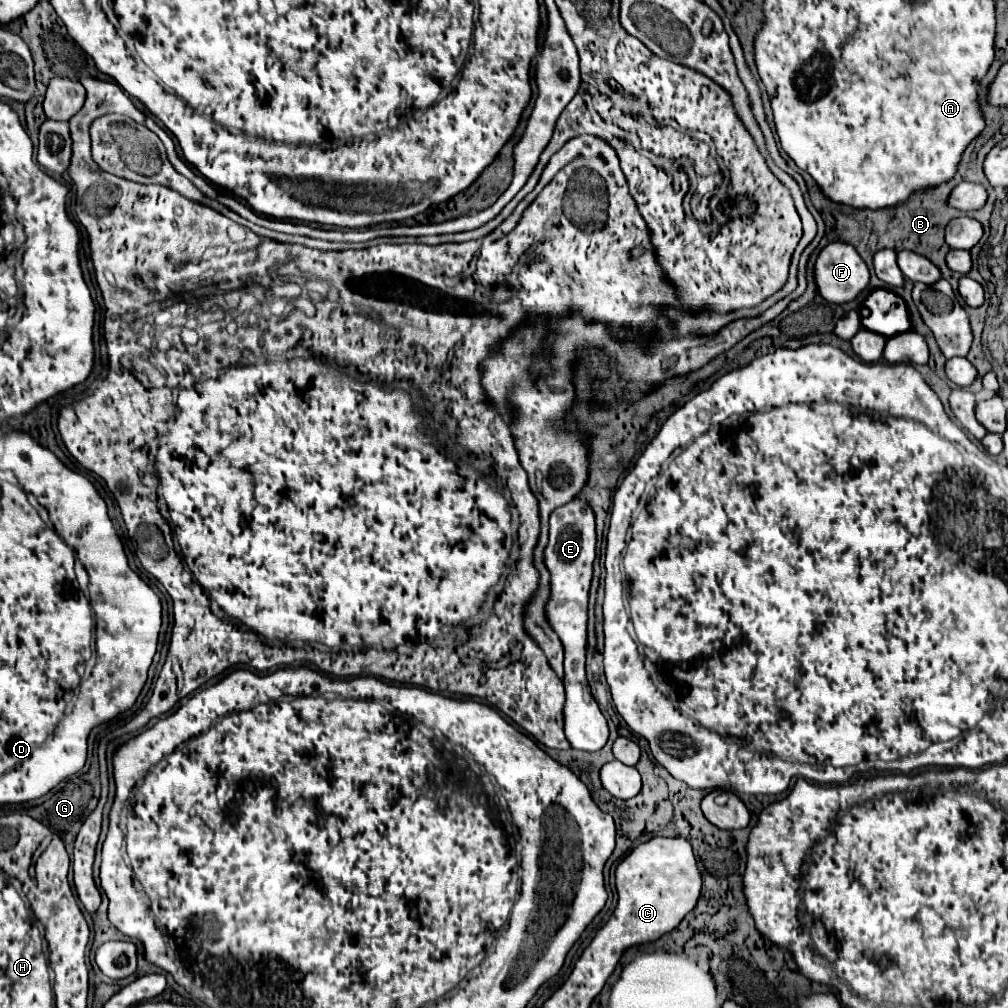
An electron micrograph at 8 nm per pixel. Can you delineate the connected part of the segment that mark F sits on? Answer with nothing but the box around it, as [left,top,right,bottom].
[815,242,869,302]

